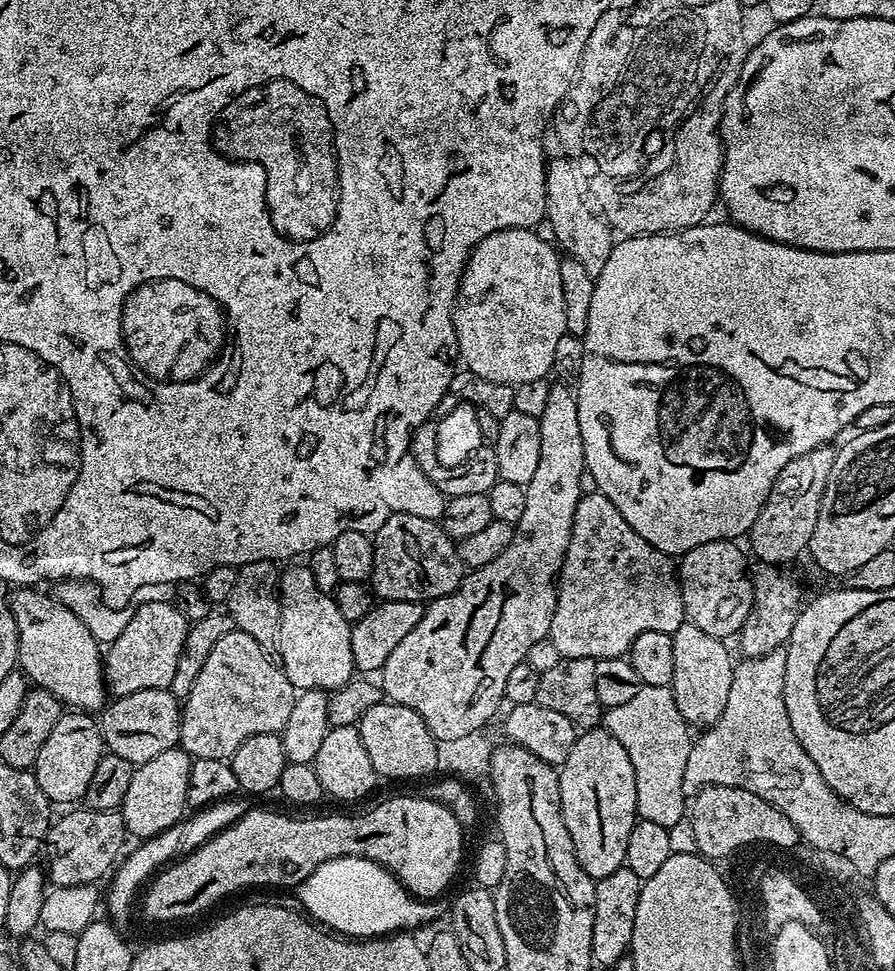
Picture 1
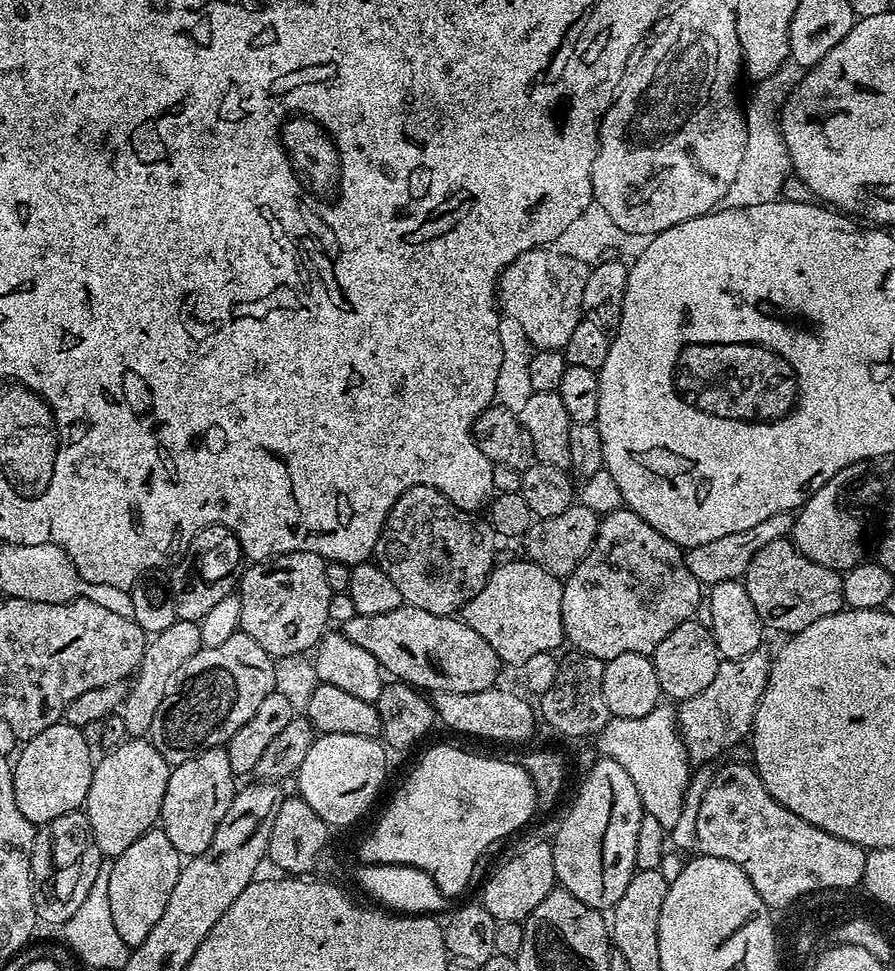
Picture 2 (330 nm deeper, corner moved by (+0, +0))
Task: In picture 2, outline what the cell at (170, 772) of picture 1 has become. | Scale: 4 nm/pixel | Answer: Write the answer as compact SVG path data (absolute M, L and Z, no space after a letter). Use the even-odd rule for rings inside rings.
M129 738L116 748L105 751L103 755L101 760L99 757L95 761L92 770L86 815L101 853L105 857L115 858L122 854L122 850L126 850L126 846L130 846L130 842L142 838L142 834L153 831L154 825L159 821L170 765L166 758L162 758L162 754L158 754L156 747L144 738Z

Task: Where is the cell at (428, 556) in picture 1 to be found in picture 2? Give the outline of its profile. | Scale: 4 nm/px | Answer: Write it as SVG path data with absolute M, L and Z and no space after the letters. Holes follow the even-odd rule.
M414 486L396 499L376 543L374 560L382 571L390 574L390 582L398 586L404 604L413 604L415 608L421 608L430 614L450 616L459 613L464 604L470 602L470 598L474 598L478 590L482 590L482 586L492 575L494 561L497 559L498 540L491 523L484 518L479 520L480 518L475 512L467 512L454 506L454 502L450 502L430 486ZM456 524L460 528L456 534L452 534Z

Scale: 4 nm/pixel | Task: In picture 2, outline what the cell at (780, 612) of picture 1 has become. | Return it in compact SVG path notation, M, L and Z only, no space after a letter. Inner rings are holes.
M758 647L742 658L721 659L718 674L714 674L714 679L710 686L706 686L706 690L702 690L702 694L694 694L694 698L679 701L676 722L689 761L693 765L704 766L707 760L722 755L739 740L749 739L754 714L758 710L758 702L766 690L772 669L773 657L770 652L768 656L766 648Z

